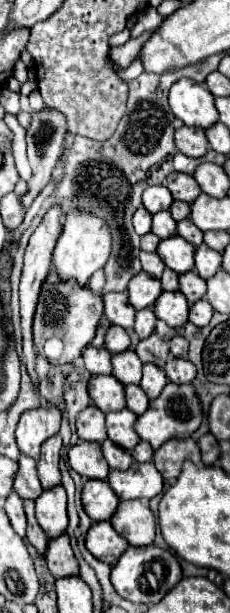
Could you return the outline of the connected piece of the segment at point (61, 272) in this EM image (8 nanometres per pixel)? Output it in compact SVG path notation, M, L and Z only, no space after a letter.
M69 212L65 218L63 232L53 250L53 272L61 282L75 280L79 286L85 286L87 280L105 266L111 252L111 232L105 220L89 214L89 212Z

